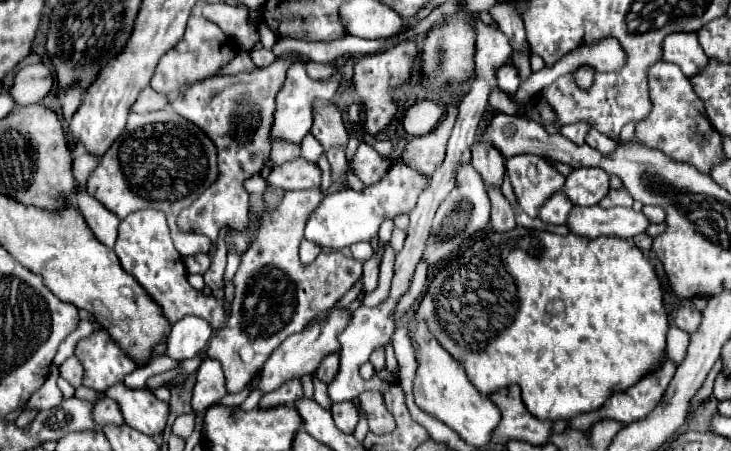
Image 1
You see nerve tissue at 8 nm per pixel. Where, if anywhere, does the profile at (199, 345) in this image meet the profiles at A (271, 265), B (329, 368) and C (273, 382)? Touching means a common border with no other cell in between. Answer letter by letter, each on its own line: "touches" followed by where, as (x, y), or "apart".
A: touches (208, 342)
B: apart
C: apart

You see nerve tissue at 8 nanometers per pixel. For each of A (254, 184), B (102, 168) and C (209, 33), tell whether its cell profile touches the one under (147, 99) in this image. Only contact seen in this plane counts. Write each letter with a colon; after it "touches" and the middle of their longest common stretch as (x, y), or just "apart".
A: apart
B: touches (149, 111)
C: touches (159, 92)

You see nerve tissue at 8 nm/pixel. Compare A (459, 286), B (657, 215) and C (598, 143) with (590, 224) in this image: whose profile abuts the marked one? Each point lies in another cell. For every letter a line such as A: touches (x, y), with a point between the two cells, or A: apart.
A: touches (598, 236)
B: touches (646, 217)
C: apart

